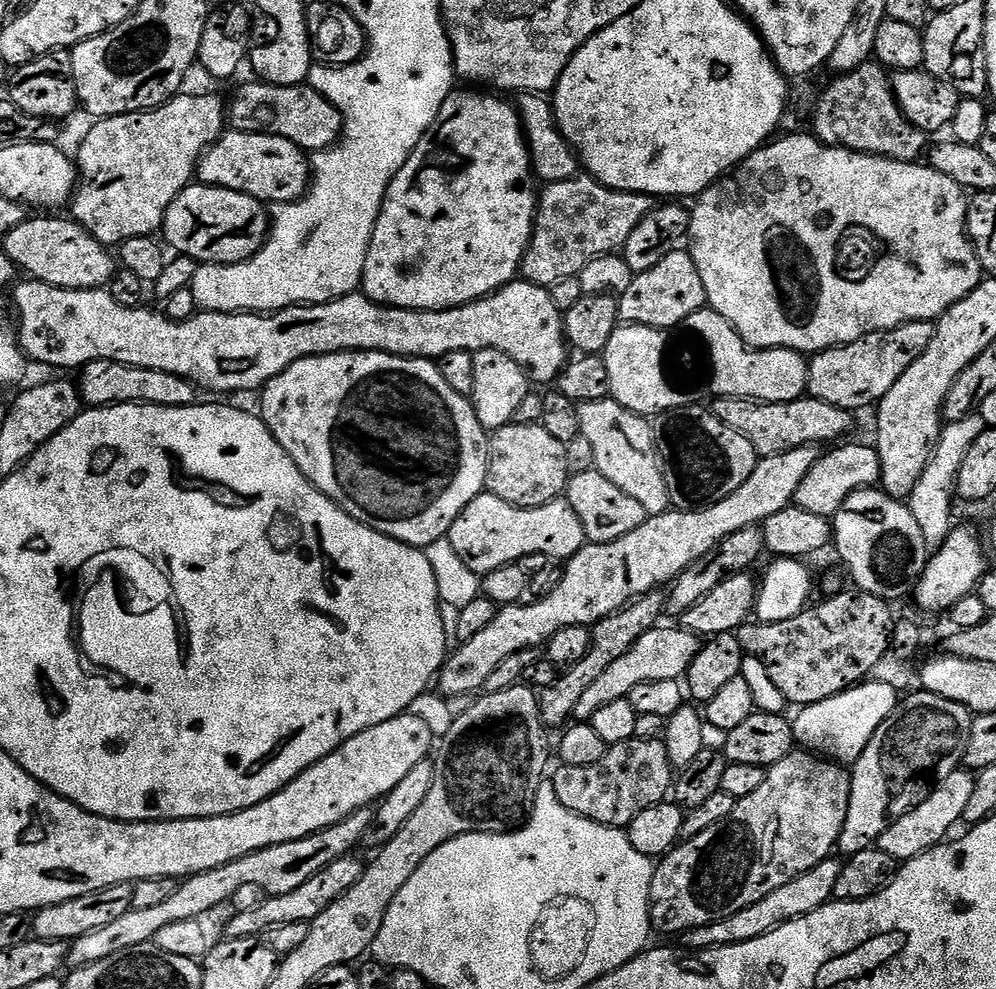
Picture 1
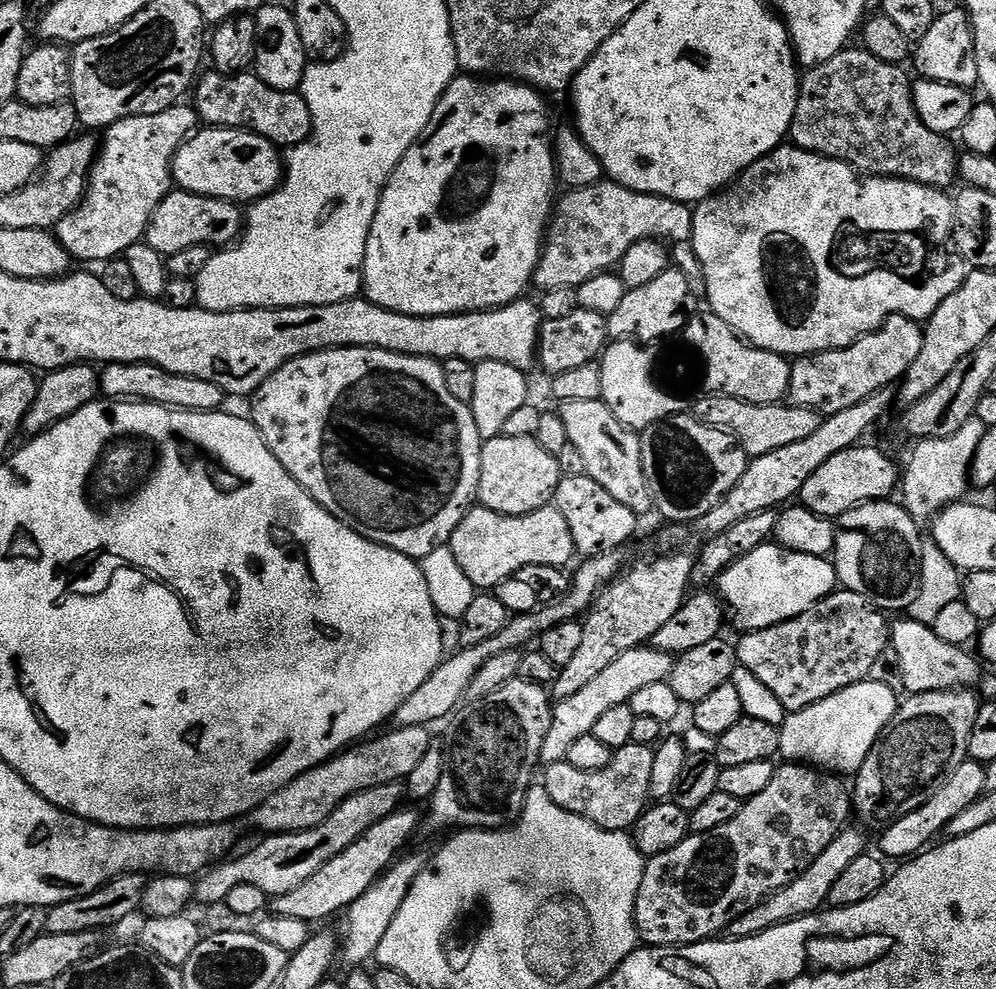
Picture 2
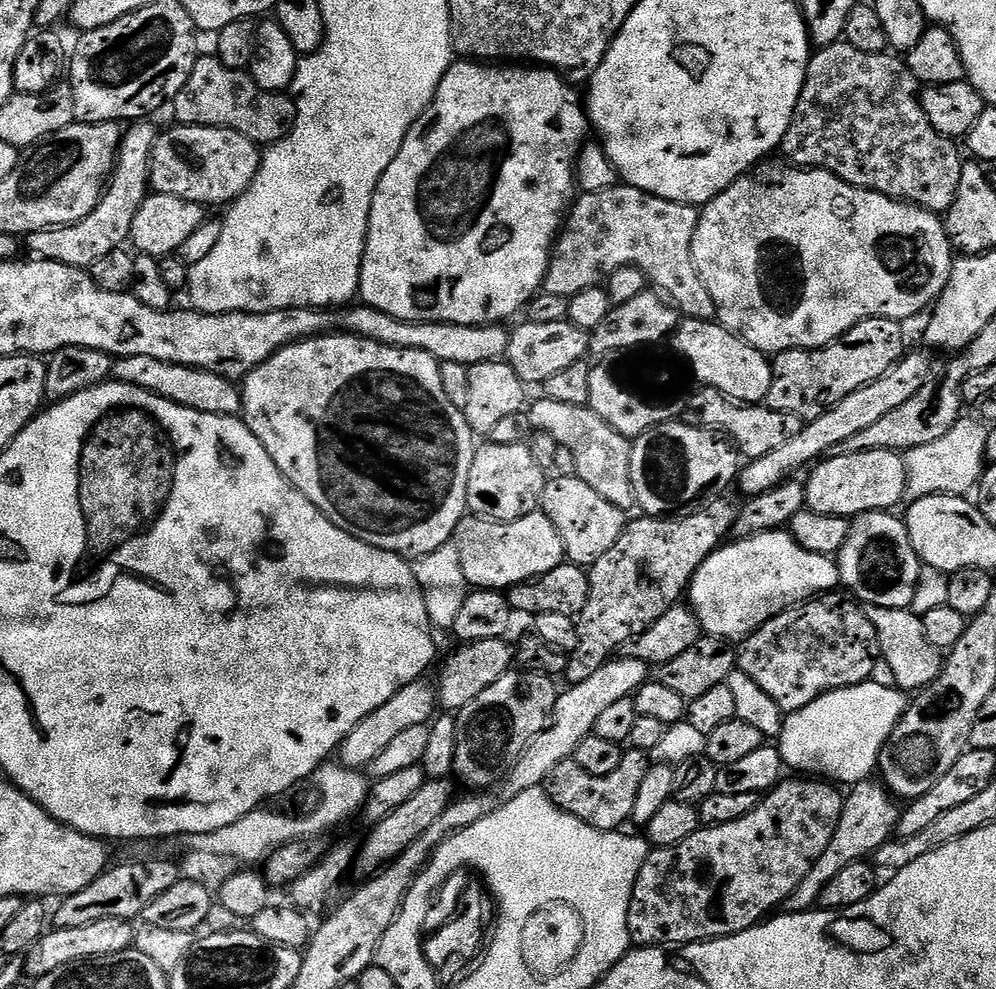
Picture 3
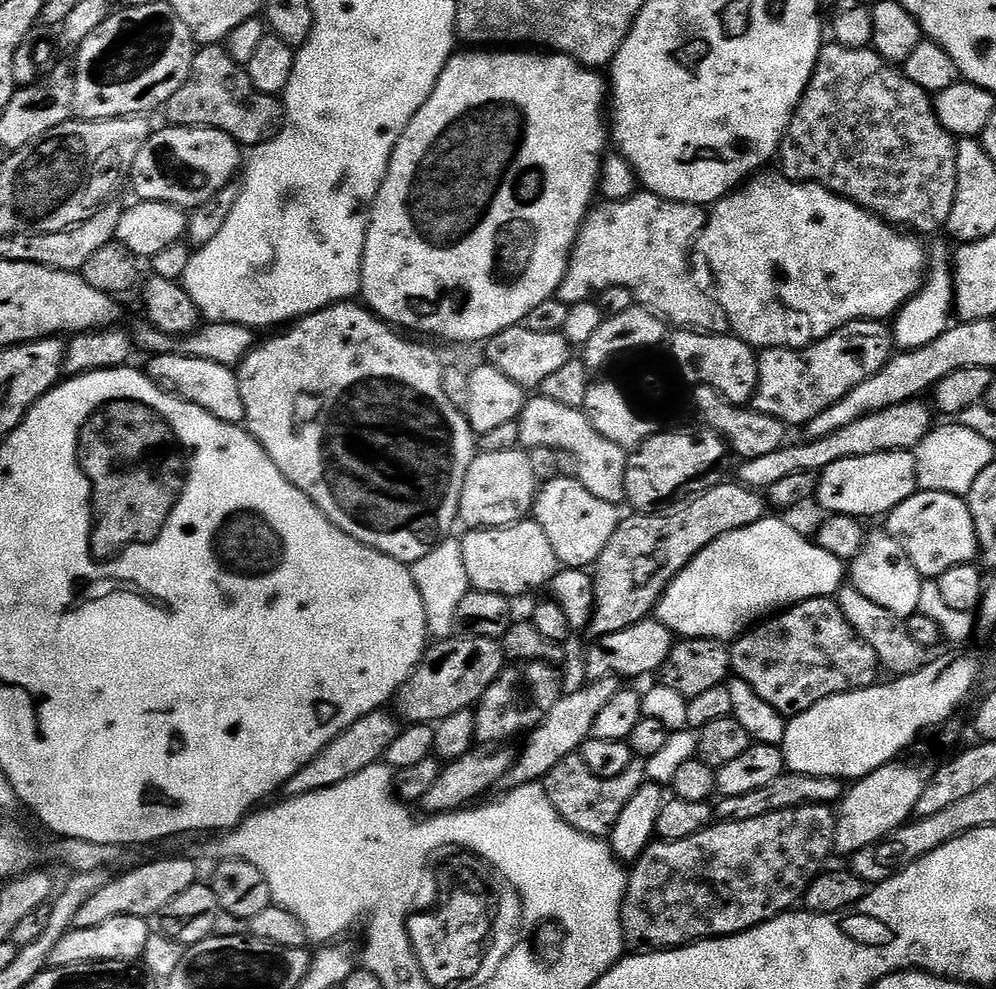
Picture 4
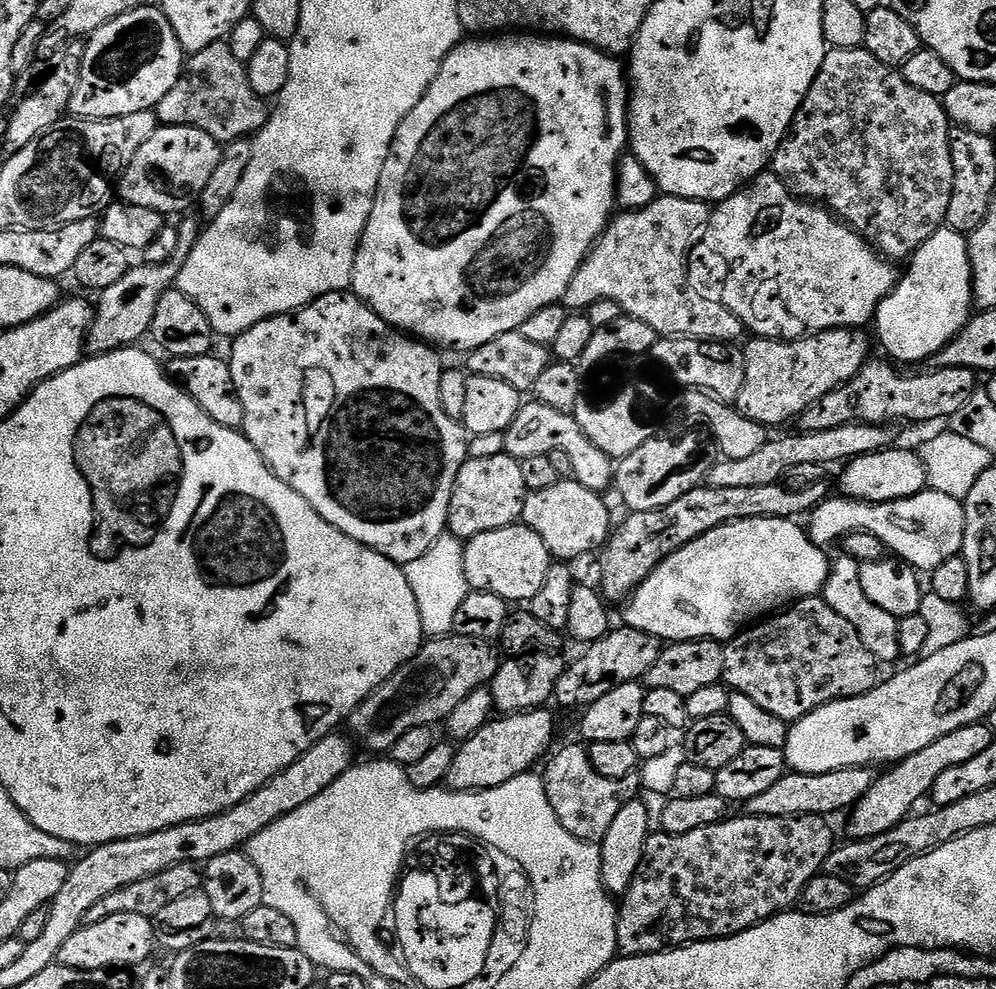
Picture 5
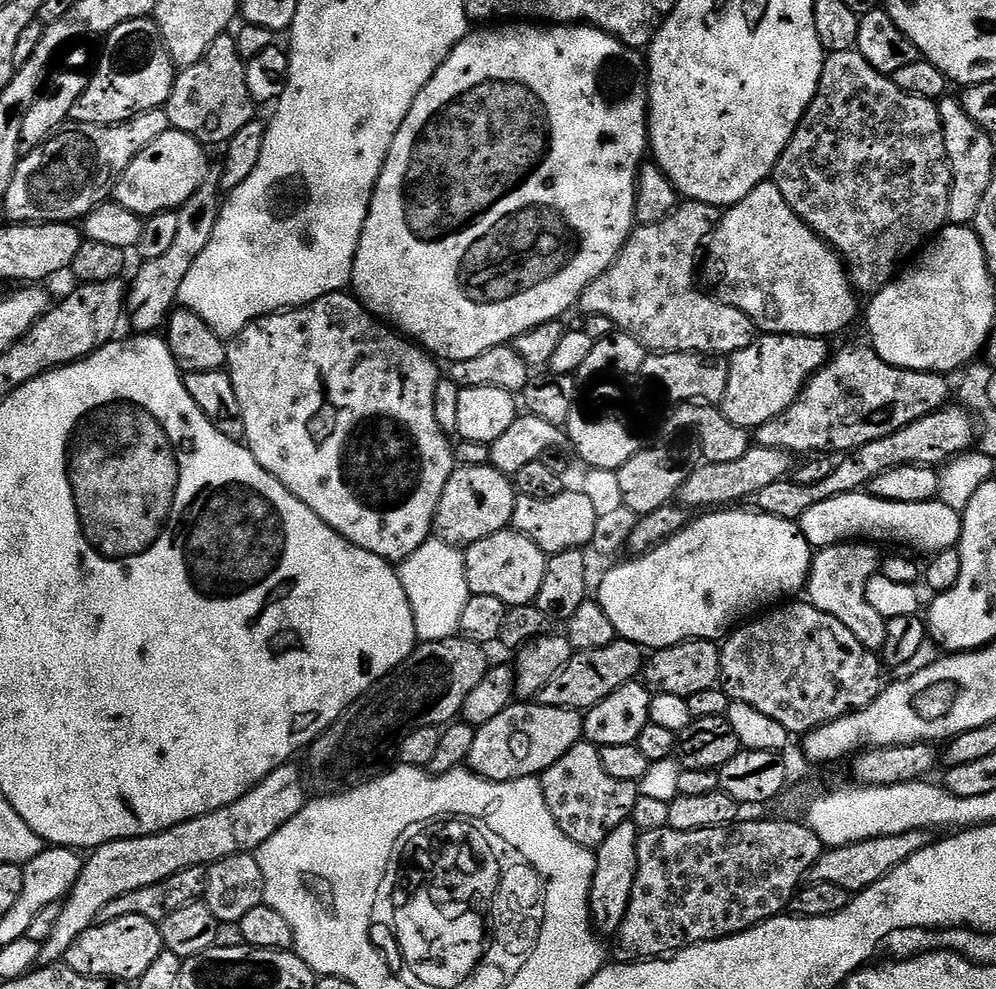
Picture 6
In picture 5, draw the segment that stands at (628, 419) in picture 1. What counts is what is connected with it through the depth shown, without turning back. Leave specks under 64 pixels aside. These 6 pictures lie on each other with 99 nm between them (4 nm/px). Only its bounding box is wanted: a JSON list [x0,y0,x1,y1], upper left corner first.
[503,402,616,494]

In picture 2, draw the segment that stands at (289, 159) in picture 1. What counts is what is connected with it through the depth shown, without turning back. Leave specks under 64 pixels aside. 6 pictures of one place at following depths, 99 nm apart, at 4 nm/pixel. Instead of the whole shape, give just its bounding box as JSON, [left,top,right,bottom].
[172,127,284,206]

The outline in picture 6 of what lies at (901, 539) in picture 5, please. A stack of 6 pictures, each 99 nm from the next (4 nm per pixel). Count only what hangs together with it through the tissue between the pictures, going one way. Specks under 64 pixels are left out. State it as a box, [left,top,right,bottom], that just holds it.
[798,490,964,554]

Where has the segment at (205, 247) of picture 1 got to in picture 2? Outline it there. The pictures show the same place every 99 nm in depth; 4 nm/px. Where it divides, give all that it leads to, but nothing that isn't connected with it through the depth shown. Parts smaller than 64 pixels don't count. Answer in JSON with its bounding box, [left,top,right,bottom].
[146,191,242,258]

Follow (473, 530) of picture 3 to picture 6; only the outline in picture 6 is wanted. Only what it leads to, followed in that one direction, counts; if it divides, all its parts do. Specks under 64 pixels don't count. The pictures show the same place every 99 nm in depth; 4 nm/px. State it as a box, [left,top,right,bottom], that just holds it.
[463,530,548,608]

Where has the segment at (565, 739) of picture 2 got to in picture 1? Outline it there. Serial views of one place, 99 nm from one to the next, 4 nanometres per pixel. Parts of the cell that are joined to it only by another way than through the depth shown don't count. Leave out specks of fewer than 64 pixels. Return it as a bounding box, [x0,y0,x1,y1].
[574,626,701,721]

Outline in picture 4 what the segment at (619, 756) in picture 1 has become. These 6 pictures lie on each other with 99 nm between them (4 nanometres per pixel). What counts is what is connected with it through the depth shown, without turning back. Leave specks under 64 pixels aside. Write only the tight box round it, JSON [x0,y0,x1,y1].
[542,754,648,838]

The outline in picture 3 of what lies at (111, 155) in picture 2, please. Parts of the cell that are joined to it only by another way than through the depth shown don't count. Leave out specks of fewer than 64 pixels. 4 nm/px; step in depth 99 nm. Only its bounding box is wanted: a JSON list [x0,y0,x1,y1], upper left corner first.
[26,122,158,270]

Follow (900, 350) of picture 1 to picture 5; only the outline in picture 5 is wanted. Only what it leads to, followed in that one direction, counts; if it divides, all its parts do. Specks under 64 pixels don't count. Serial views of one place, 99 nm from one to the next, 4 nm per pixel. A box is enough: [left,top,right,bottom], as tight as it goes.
[734,328,870,430]

